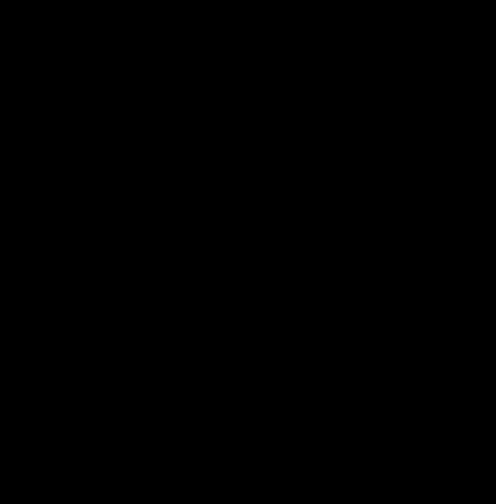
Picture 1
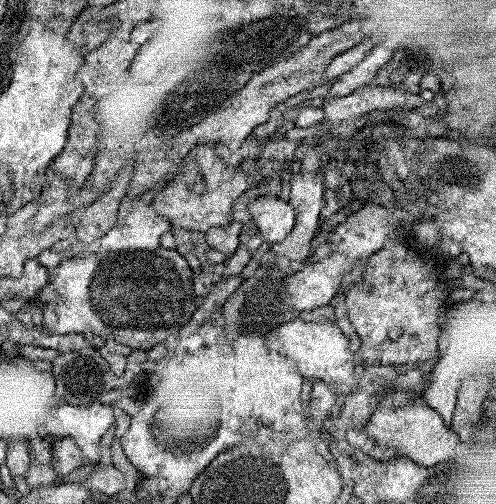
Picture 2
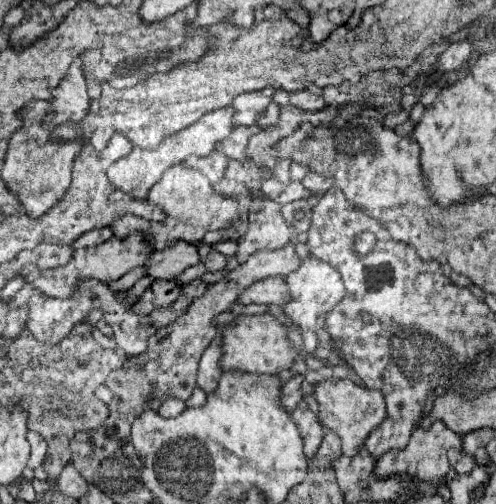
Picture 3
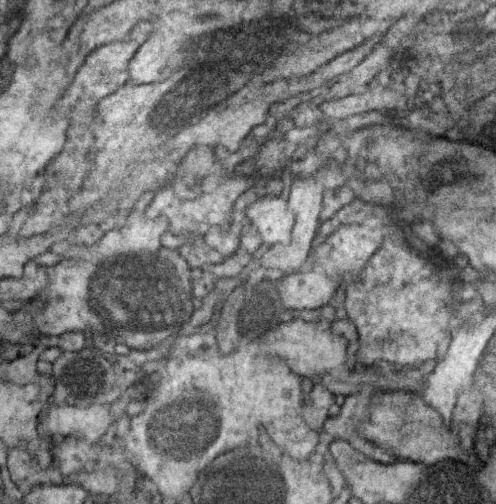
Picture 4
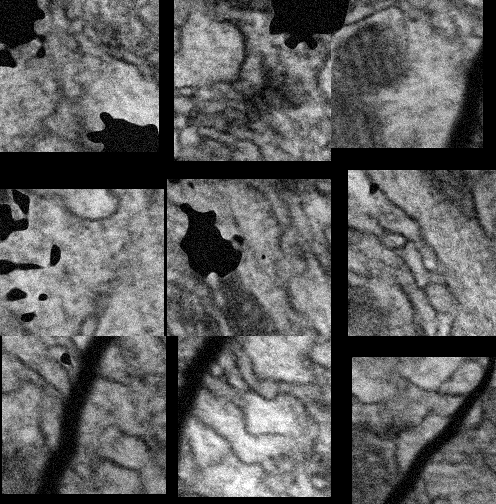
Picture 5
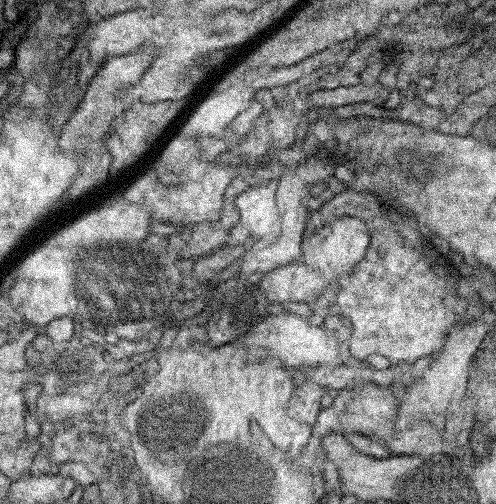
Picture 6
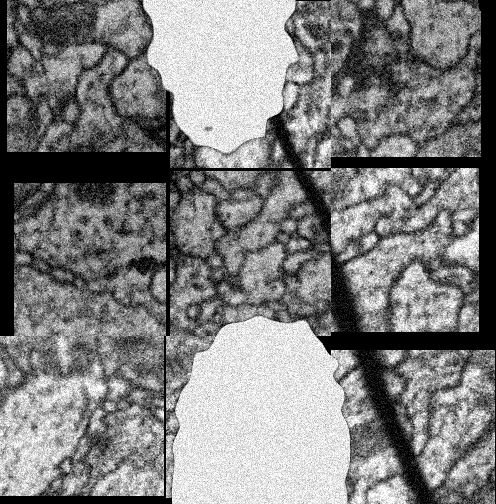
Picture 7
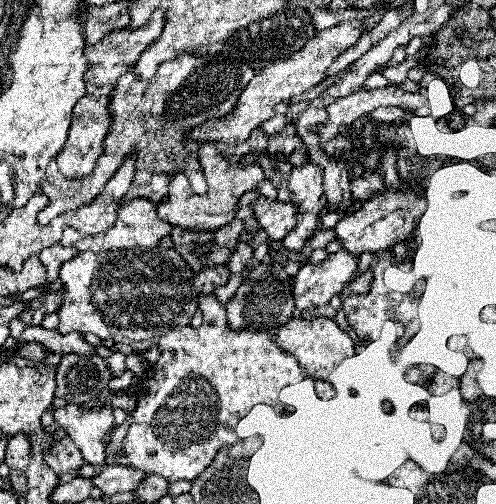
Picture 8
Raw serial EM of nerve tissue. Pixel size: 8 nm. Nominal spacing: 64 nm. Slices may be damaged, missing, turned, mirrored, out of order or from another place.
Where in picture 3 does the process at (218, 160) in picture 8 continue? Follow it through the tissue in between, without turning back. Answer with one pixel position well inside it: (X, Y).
(193, 208)

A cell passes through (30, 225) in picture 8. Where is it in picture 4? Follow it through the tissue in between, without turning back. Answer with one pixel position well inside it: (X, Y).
(6, 262)

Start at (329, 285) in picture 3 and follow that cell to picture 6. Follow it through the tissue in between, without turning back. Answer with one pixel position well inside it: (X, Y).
(333, 252)

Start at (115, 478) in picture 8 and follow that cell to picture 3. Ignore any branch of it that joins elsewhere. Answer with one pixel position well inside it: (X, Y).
(72, 485)

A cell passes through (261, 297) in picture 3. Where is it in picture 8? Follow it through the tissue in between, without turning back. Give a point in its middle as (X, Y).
(314, 285)

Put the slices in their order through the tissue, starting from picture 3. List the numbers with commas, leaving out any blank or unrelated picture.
3, 7, 5, 6, 4, 2, 8

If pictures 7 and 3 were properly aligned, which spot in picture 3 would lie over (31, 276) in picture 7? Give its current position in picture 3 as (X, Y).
(488, 279)

